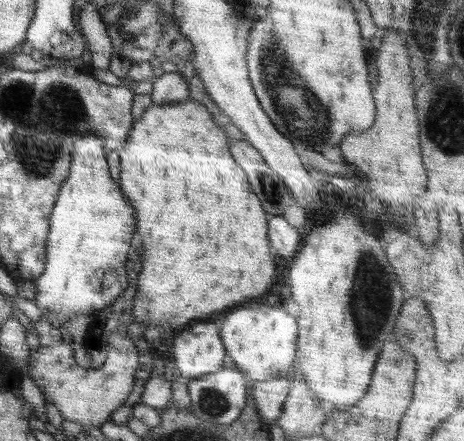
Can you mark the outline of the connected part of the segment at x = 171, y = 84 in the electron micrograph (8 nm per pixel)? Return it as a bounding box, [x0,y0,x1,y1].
[150,72,190,106]

